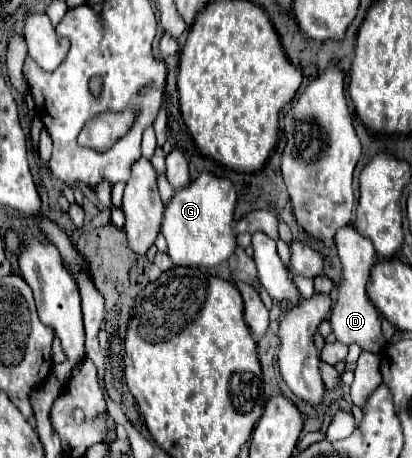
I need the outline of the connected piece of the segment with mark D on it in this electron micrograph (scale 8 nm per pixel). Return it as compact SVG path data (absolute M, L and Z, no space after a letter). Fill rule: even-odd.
M347 224L345 228L337 230L335 244L337 244L341 264L343 264L343 280L339 284L339 298L335 300L333 310L331 310L331 332L341 344L357 342L361 348L373 350L379 354L385 346L385 338L381 334L381 316L365 292L369 270L377 260L373 242L367 236L361 236L351 224Z

